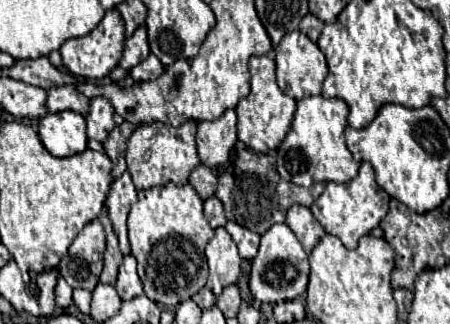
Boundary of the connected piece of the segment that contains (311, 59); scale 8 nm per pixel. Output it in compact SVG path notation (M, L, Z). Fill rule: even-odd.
M292 30L288 32L278 46L274 46L272 50L272 58L276 62L276 82L280 86L280 90L288 96L292 96L294 100L300 100L304 96L314 96L320 94L322 90L322 82L328 74L328 66L324 60L324 54L320 52L318 44L314 44L304 32L300 30Z

